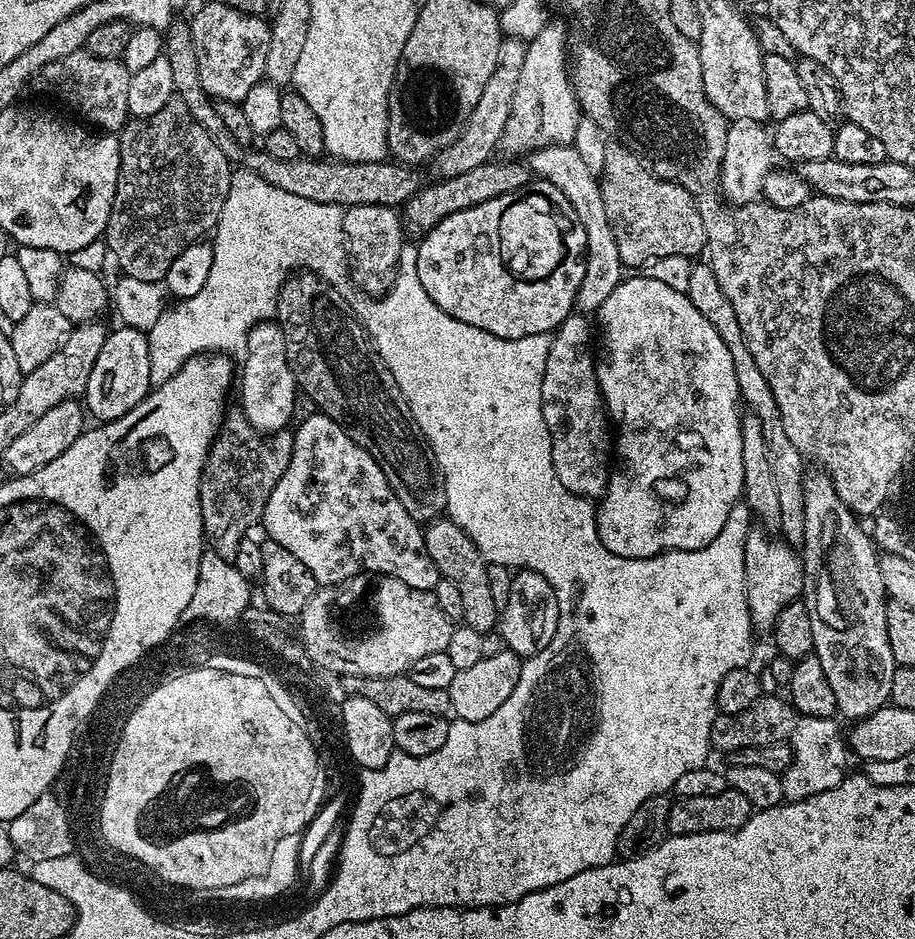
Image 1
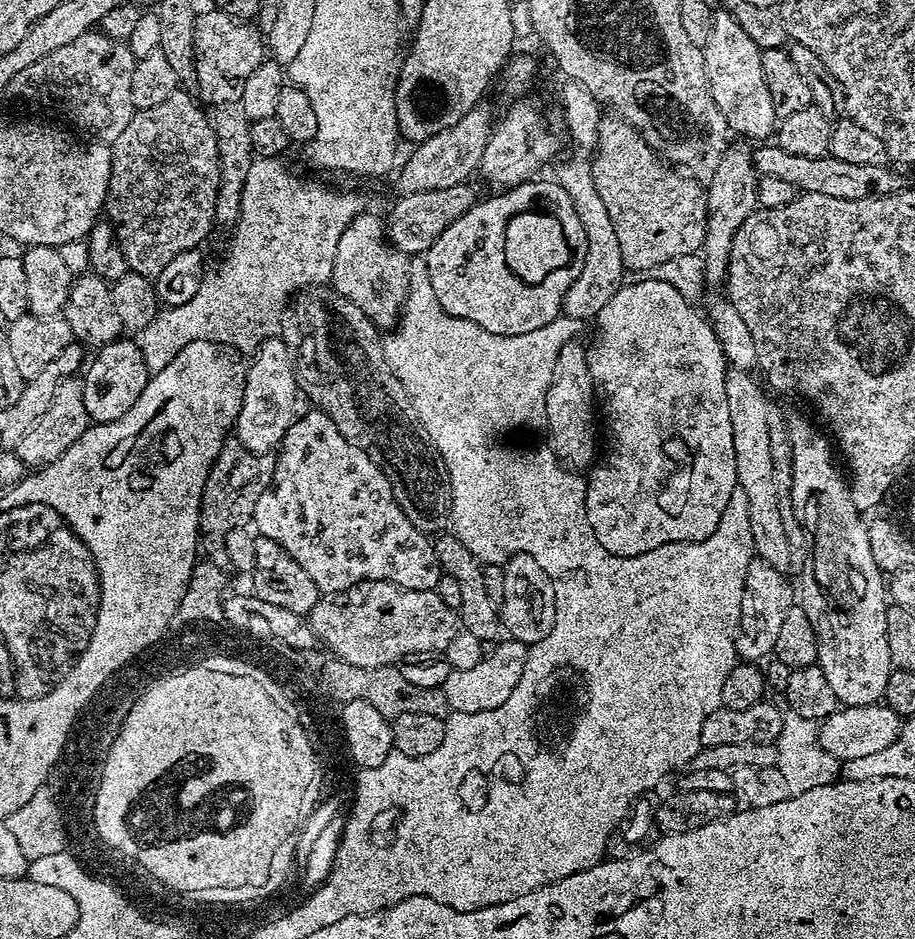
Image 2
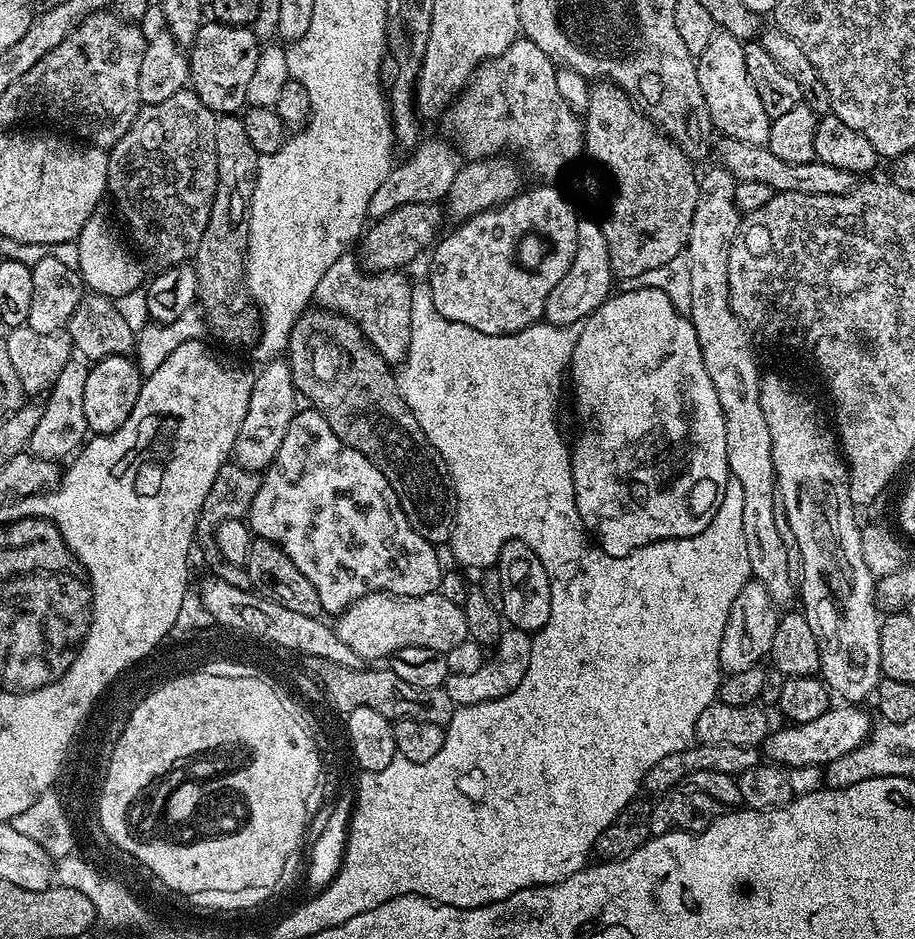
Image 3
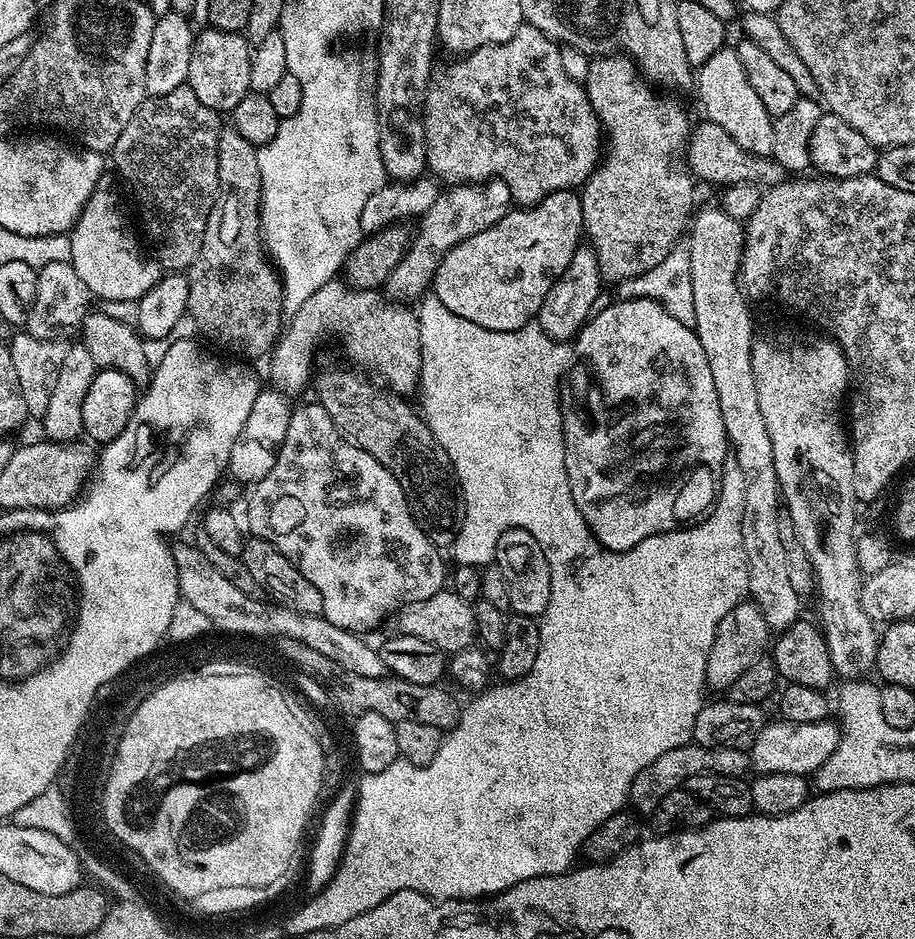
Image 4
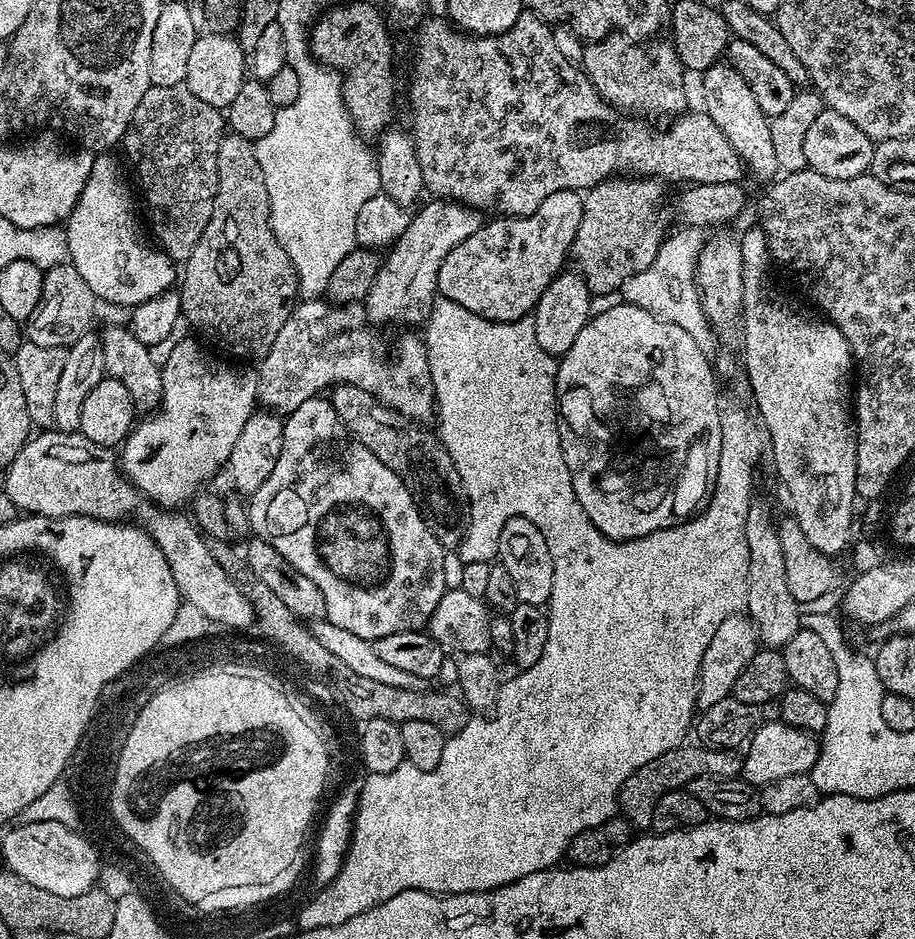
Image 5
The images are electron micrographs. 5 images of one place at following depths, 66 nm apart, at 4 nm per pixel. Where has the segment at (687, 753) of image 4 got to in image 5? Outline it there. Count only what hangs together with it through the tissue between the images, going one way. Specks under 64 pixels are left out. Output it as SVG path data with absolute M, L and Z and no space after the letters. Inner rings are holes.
M685 742L674 750L666 750L666 754L658 754L654 762L646 762L646 766L634 770L634 774L626 778L618 797L618 808L633 829L651 829L654 806L658 806L658 798L662 798L662 794L672 792L676 788L687 789L688 784L694 782L694 778L734 780L741 775L742 760L735 751L695 743Z

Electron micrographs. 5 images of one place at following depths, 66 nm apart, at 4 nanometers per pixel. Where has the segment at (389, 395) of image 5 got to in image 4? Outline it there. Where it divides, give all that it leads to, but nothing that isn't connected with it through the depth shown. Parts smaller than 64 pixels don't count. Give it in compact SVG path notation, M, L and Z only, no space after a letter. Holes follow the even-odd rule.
M333 278L324 286L318 286L318 290L314 290L314 294L310 294L310 298L306 298L306 302L291 313L270 353L271 383L276 391L283 392L289 398L295 397L295 392L302 391L307 384L309 387L314 376L312 355L316 352L316 339L323 332L341 332L340 344L345 354L353 360L353 365L365 364L369 373L377 372L389 393L401 398L411 397L411 392L413 395L417 391L420 382L422 354L420 317L408 308L411 307L407 303L393 300L383 291L352 288L340 278Z

